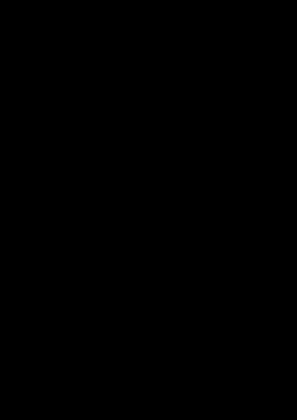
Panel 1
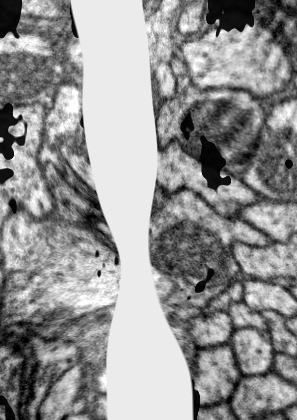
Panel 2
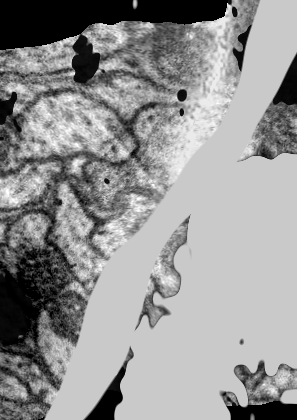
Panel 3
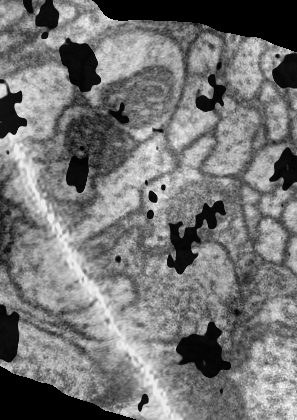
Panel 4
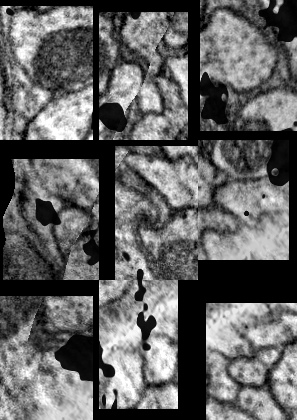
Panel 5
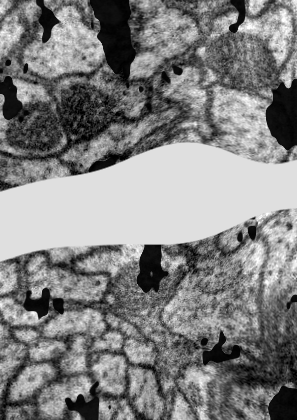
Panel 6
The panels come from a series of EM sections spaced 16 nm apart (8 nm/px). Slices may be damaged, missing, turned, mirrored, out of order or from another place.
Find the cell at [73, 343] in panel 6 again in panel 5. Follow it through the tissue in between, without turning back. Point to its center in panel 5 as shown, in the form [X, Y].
[223, 389]

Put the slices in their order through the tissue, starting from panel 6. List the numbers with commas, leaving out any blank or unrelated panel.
6, 2, 4, 3, 5

